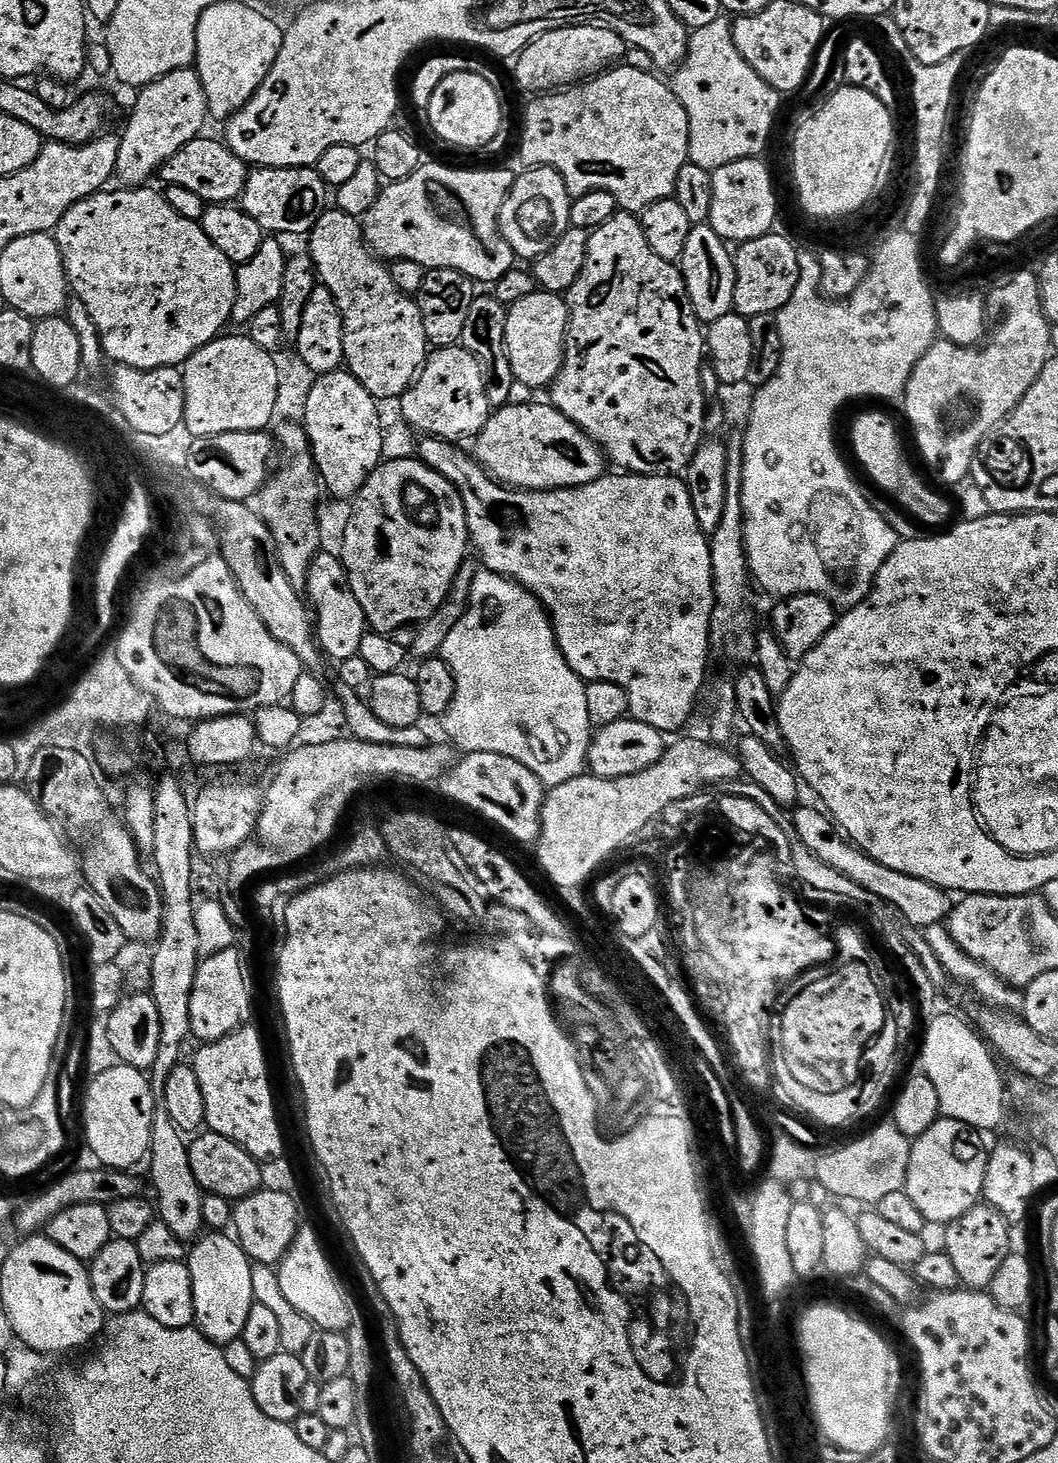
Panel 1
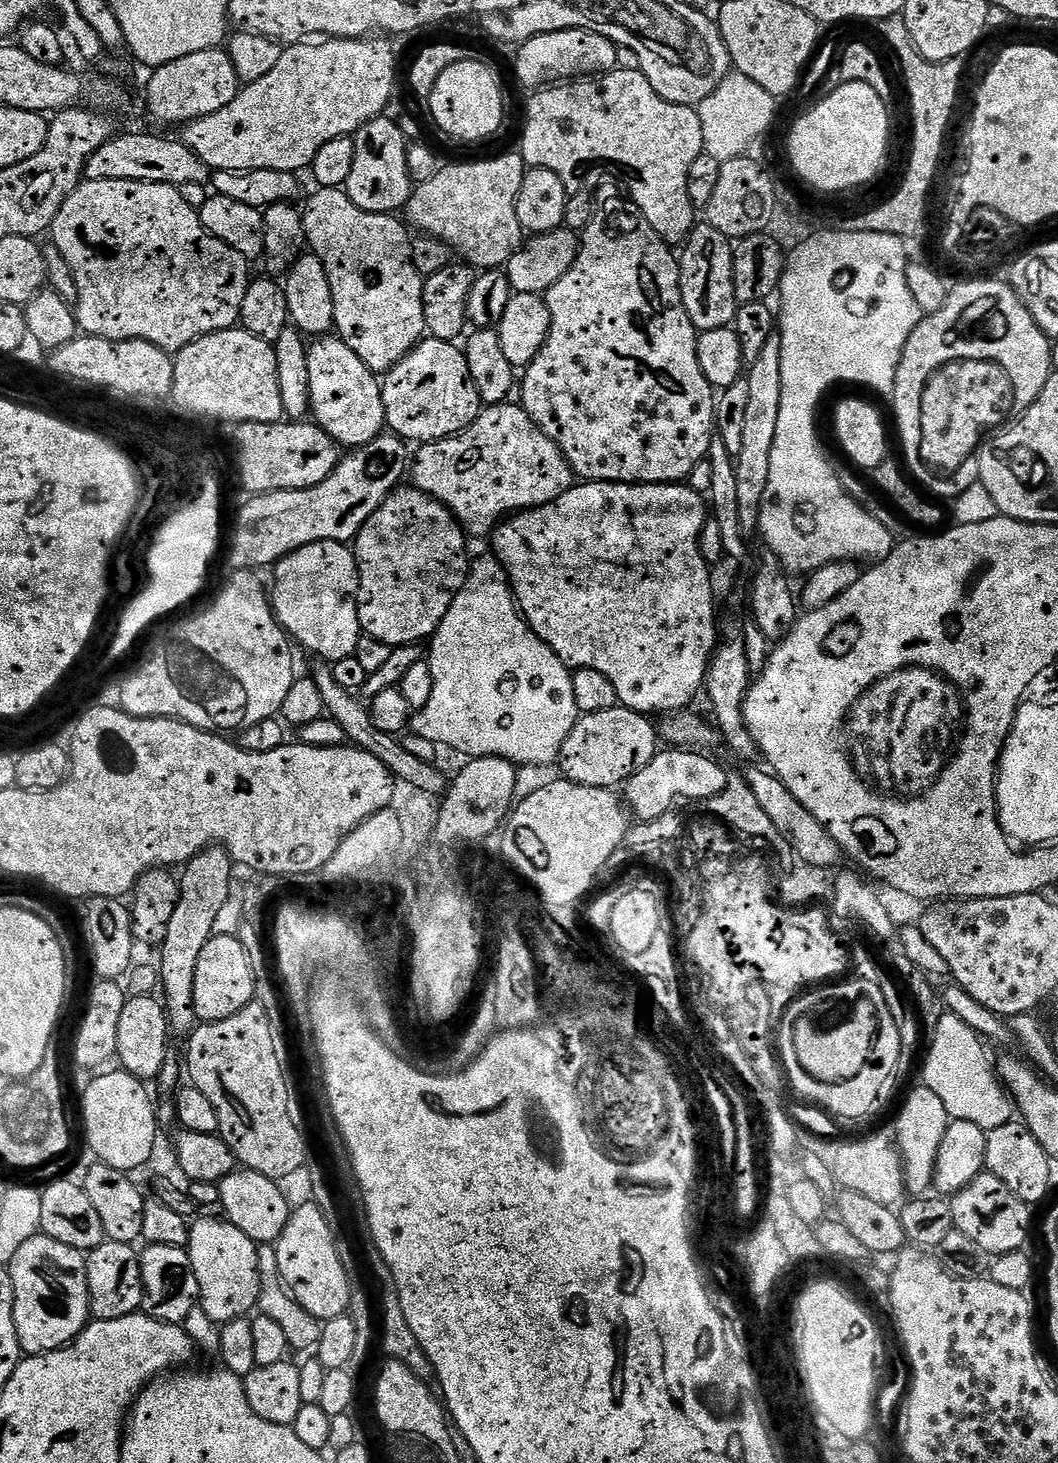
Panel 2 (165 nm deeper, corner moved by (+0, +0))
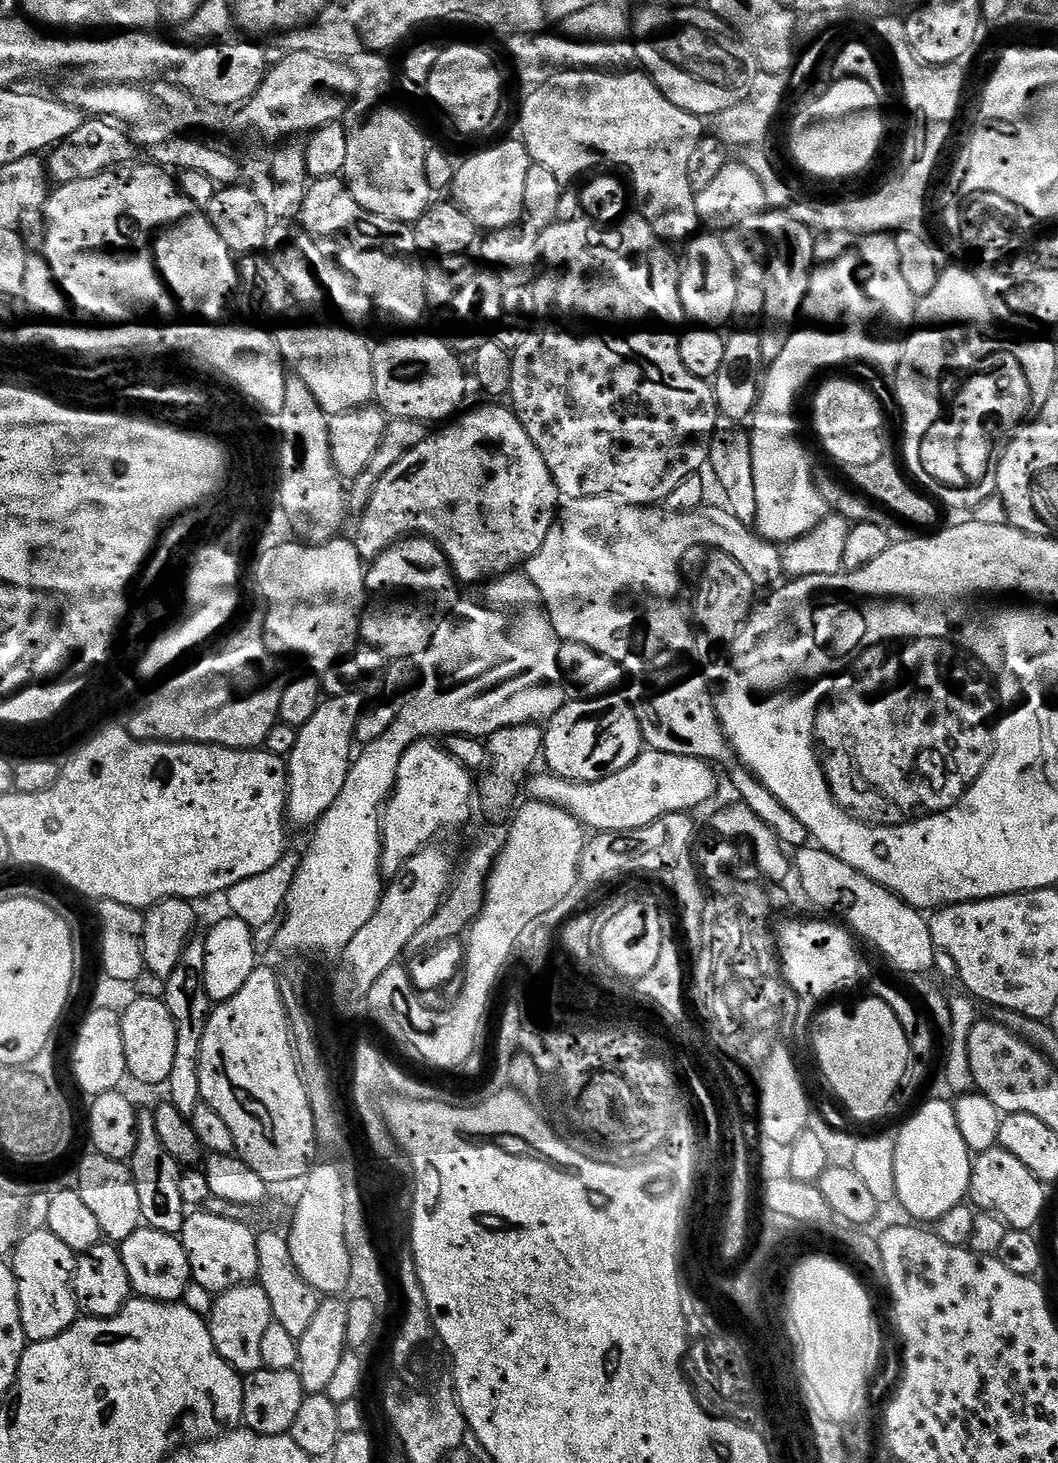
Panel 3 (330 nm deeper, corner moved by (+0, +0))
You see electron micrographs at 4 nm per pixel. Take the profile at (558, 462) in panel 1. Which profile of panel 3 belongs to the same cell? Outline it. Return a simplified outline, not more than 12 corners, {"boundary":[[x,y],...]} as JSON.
{"boundary":[[511,407],[382,474],[354,543],[423,536],[461,585],[542,550],[562,497]]}

